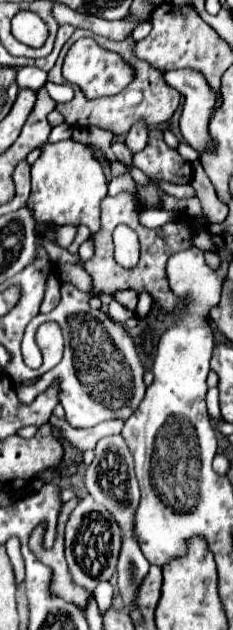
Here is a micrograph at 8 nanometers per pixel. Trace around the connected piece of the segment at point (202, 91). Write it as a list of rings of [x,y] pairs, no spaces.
[[[195,69],[167,71],[165,81],[183,95],[183,113],[179,119],[183,139],[195,149],[203,151],[209,117],[217,103],[217,91],[207,83],[205,75]]]

